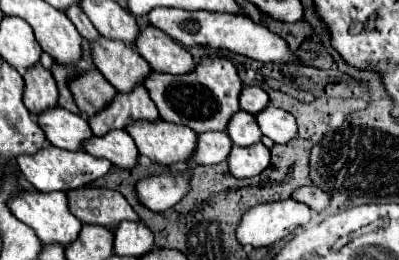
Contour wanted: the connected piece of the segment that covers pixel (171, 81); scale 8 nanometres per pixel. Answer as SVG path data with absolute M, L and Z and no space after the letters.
M211 59L209 63L199 61L197 71L193 71L191 75L153 73L145 87L155 101L163 121L191 127L197 135L207 131L225 131L231 117L241 111L239 97L243 83L229 59Z

